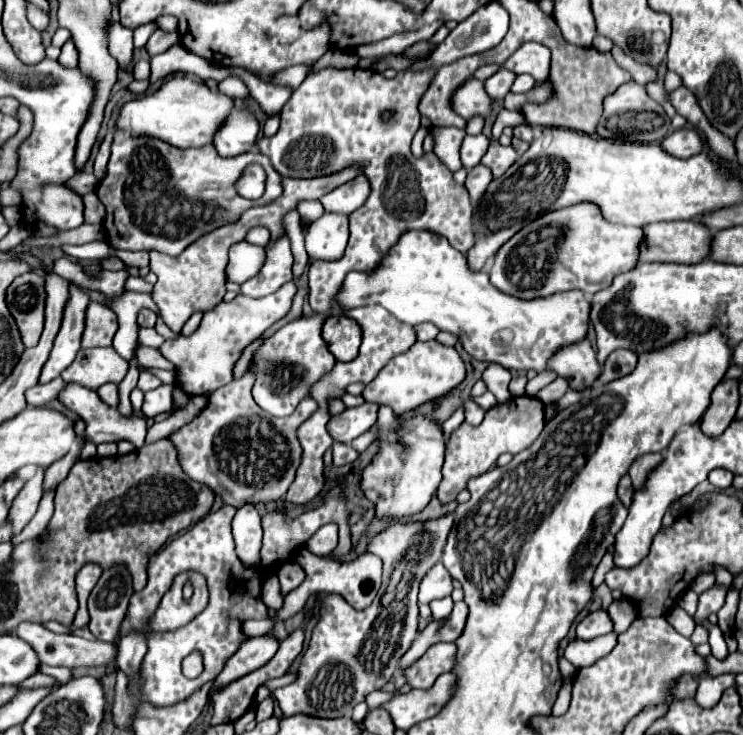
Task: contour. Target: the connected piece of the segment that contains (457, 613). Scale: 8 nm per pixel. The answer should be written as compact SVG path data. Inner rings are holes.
M455 602L453 612L449 614L449 618L443 620L431 620L423 630L417 632L415 642L411 644L411 648L407 650L407 654L401 658L401 666L409 666L413 664L417 658L421 658L421 654L425 654L425 650L437 642L455 642L461 636L461 630L465 626L465 618L467 618L467 606L465 602Z

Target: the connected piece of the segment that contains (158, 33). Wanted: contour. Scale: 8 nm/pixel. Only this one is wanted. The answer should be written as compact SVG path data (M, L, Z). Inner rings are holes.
M157 28L157 30L151 34L145 50L147 50L151 56L155 56L155 54L161 54L161 52L165 52L167 48L171 48L171 46L175 46L175 44L179 44L179 34L177 34L177 32L167 34L167 32L163 32L163 30Z

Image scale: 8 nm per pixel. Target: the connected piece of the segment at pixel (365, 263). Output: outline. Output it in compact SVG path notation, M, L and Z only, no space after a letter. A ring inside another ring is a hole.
M321 68L311 72L303 84L293 92L287 104L281 110L281 126L275 136L263 136L257 142L257 150L265 154L273 168L281 176L291 178L315 178L321 174L333 174L349 164L359 164L363 174L371 182L371 194L361 208L357 208L349 216L349 244L345 254L339 260L315 260L309 266L309 304L315 312L333 312L337 306L337 294L343 288L343 280L349 272L369 272L375 270L381 260L389 254L389 250L397 244L397 240L409 230L429 230L449 240L449 244L467 254L473 248L473 224L471 224L471 202L465 186L457 186L453 182L453 174L445 170L439 158L431 152L423 158L415 158L411 154L411 140L419 128L419 110L417 102L429 86L429 78L433 72L399 72L393 80L383 78L375 70L363 68ZM385 110L393 110L395 116L391 122L383 122L381 114Z

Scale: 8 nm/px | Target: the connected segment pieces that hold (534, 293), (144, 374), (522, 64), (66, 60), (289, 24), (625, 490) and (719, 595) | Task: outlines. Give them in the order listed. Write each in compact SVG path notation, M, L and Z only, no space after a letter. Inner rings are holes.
M579 202L569 208L547 212L525 224L499 248L489 276L497 290L523 300L545 298L575 288L593 296L609 288L617 274L637 266L643 244L643 228L613 224L603 218L593 202Z
M141 370L141 376L139 376L139 384L137 384L137 388L141 388L143 392L147 392L147 390L153 390L153 388L157 388L157 386L161 386L161 380L155 376L155 374L151 374L149 370Z
M523 44L505 64L515 74L531 74L537 82L545 82L549 78L549 50L543 44Z
M69 38L69 40L63 44L59 62L61 62L63 66L77 66L77 62L79 62L79 52L77 52L77 48L75 48L75 44L73 44L73 38Z
M279 18L273 24L271 34L273 34L273 38L277 38L281 42L293 42L301 34L301 26L299 26L297 18Z
M629 476L621 478L621 482L619 482L619 498L621 498L621 502L623 502L627 508L629 508L631 502L633 502L633 494L635 494L635 488L633 488L633 484L631 484L631 478L629 478Z
M715 582L709 590L705 590L699 596L699 608L695 612L695 618L701 620L701 618L707 618L711 612L717 612L725 604L725 596L727 596L727 586L721 586Z

